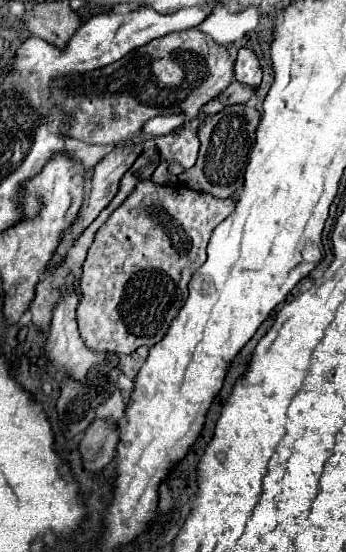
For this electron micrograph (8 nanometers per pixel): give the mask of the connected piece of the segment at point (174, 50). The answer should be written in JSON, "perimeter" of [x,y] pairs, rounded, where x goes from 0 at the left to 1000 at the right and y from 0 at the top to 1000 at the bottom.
{"perimeter":[[[552,51],[448,69],[286,127],[228,138],[171,138],[171,145],[159,145],[165,152],[147,156],[147,174],[159,174],[171,199],[205,210],[205,217],[194,217],[194,246],[257,261],[338,261],[402,246],[408,228],[436,210],[535,203],[529,236],[512,246],[483,243],[448,250],[448,261],[477,293],[552,304],[575,275],[569,228],[592,217],[575,210],[581,192],[645,167],[668,145],[673,112],[662,109],[662,91],[633,83],[610,65]]]}

